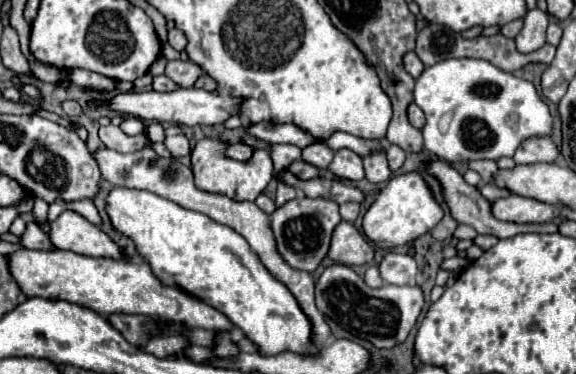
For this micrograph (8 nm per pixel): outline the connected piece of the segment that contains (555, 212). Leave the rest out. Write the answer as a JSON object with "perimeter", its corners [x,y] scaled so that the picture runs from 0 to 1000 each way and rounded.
{"perimeter":[[[887,519],[856,540],[856,578],[898,599],[943,599],[964,588],[970,578],[970,556],[925,529]]]}

